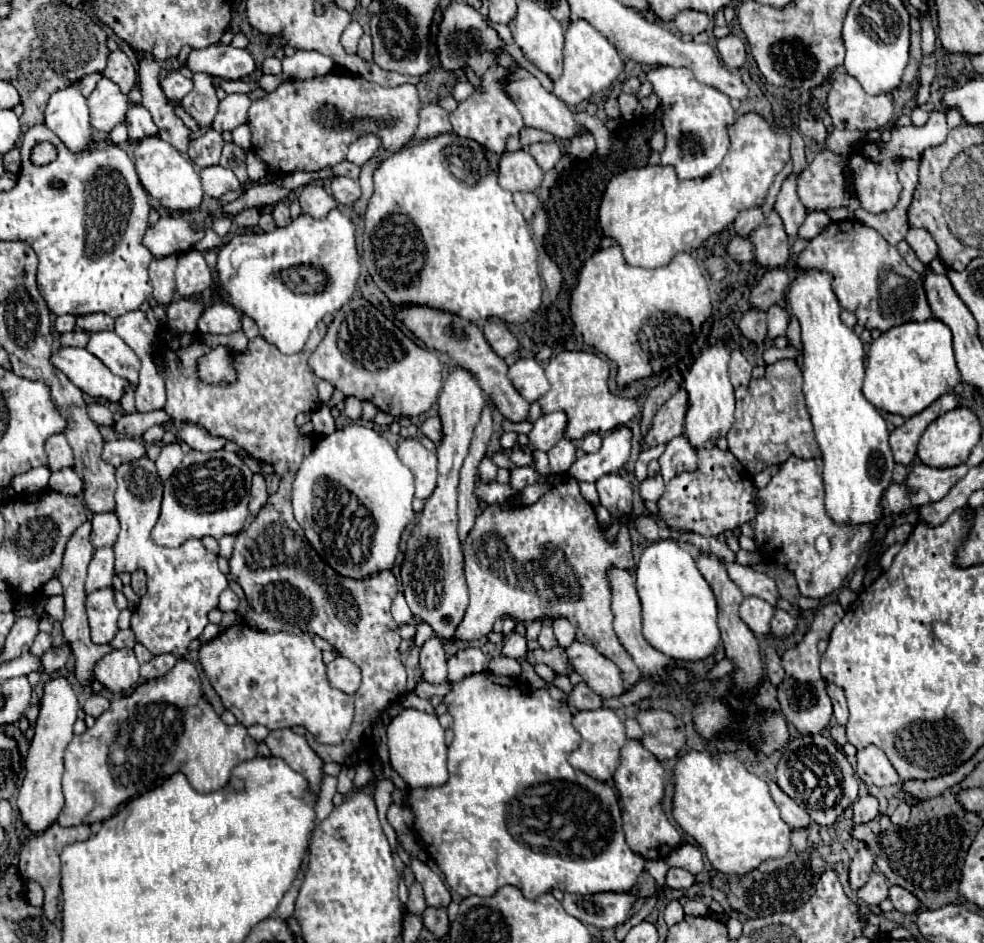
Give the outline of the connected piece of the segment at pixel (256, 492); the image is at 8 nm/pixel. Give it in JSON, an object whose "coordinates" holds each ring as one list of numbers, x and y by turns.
{"coordinates":[[254,474,252,480,252,490,250,490,250,512,258,514,258,510,266,504,266,476,264,474]]}

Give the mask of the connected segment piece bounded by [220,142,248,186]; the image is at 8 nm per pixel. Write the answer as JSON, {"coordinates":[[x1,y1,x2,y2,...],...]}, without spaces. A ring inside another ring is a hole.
{"coordinates":[[228,142,222,150,222,158,220,158,220,164,224,168,230,168,236,178,242,182,242,186,248,184,248,174,246,174,246,152,242,148,238,148,236,144]]}

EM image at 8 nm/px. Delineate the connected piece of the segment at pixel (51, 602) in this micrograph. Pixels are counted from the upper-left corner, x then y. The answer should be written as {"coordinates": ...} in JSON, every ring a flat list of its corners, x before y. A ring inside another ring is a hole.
{"coordinates":[[50,596,46,602,46,614,54,620,64,618,64,598,62,596]]}

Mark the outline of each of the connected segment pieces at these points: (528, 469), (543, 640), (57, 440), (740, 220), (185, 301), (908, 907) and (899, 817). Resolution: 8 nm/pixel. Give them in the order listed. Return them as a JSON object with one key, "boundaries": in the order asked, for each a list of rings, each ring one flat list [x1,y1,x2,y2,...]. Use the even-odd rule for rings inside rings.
{"boundaries":[[[520,466,520,468,512,470,510,486,512,488,524,488,528,484,534,484,538,478,540,478,540,472,536,468,532,468,532,466]],[[542,620,542,632,540,632,538,644,540,644,544,650,550,650,550,648,554,648,554,646,558,644,558,642,556,642,556,636,554,636,554,632,552,632,550,620]],[[54,434,44,442,46,454,48,454,48,466,50,470,60,470,64,466,72,468,74,462,74,454,72,448,68,446,68,440,64,438,64,434]],[[752,208,752,210,744,210,744,214,740,214,734,222,734,232,742,238,748,238,752,230,756,230,760,224,764,222,764,214,760,208]],[[180,298,166,308,166,326,172,326,172,330,196,332,198,316,206,306,208,302,202,298]],[[890,886,890,900,892,900,892,904,894,904,896,910,906,912,906,914,916,912,916,908,920,906,920,902,916,900,916,896,910,894,908,890,904,890,902,886]],[[900,804,892,814,890,814,890,822,892,824,904,824,910,818,910,806,908,804]]]}

